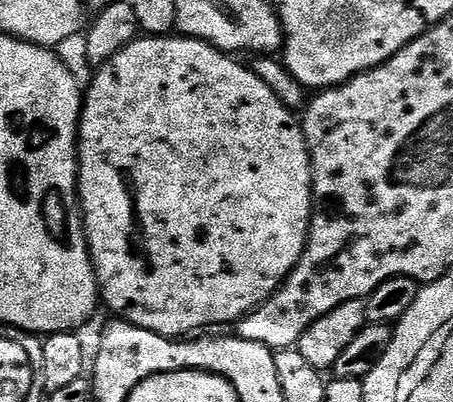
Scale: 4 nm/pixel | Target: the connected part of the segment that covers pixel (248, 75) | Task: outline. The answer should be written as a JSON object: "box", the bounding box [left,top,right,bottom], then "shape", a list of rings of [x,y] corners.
{"box":[77,36,313,339],"shape":[[[138,36],[123,52],[119,52],[113,59],[96,71],[97,74],[90,84],[89,90],[84,91],[81,104],[81,125],[77,135],[77,193],[81,200],[81,212],[85,219],[85,236],[89,239],[89,255],[93,257],[93,268],[97,276],[100,297],[114,310],[118,319],[135,324],[139,328],[147,328],[151,332],[161,334],[165,338],[180,339],[182,336],[193,336],[204,326],[225,326],[236,324],[251,313],[262,302],[267,301],[278,286],[285,281],[285,277],[297,267],[297,262],[303,256],[305,245],[309,239],[309,219],[313,217],[313,165],[309,162],[309,145],[305,142],[305,131],[301,129],[298,115],[290,110],[271,92],[259,76],[248,65],[236,62],[236,57],[230,56],[226,51],[216,50],[211,44],[200,42],[198,38],[184,36]]]}

